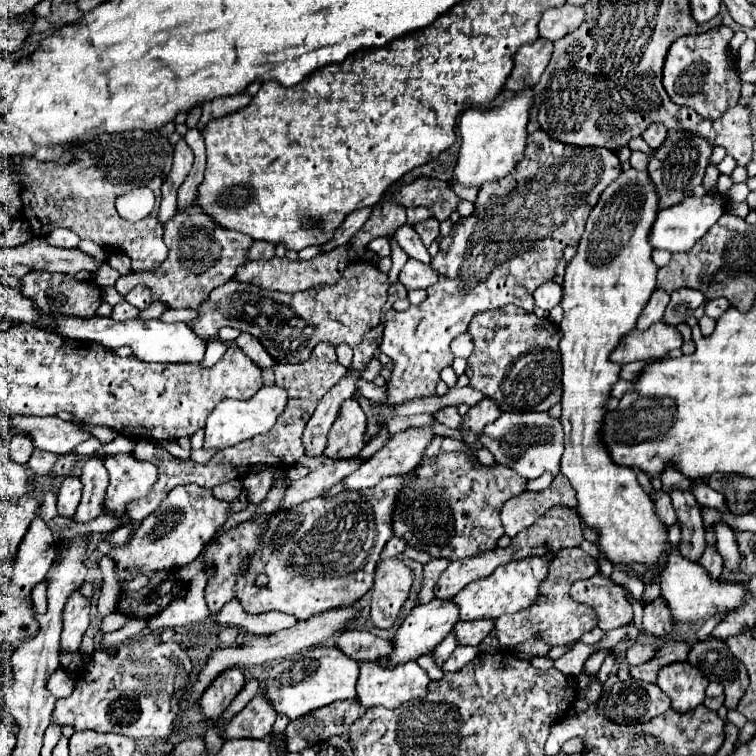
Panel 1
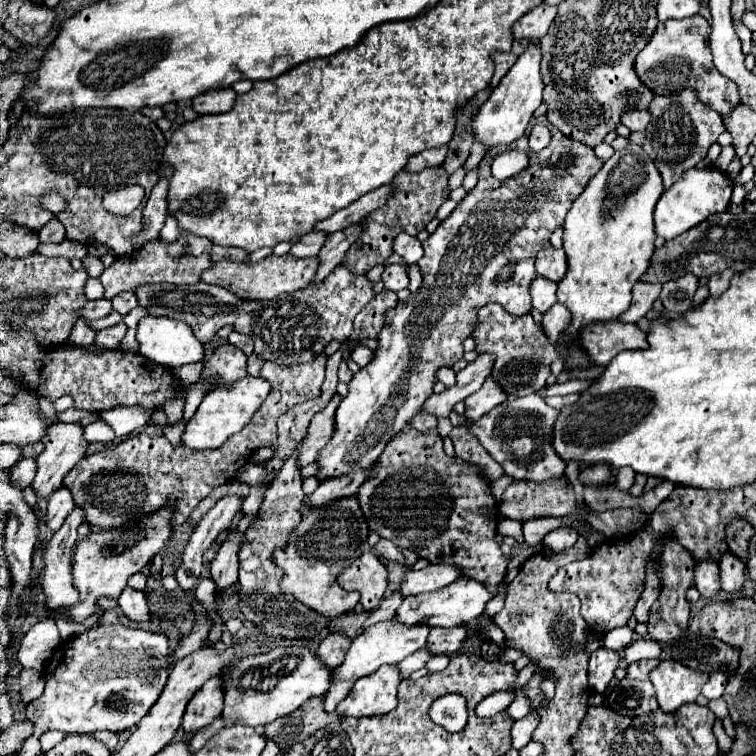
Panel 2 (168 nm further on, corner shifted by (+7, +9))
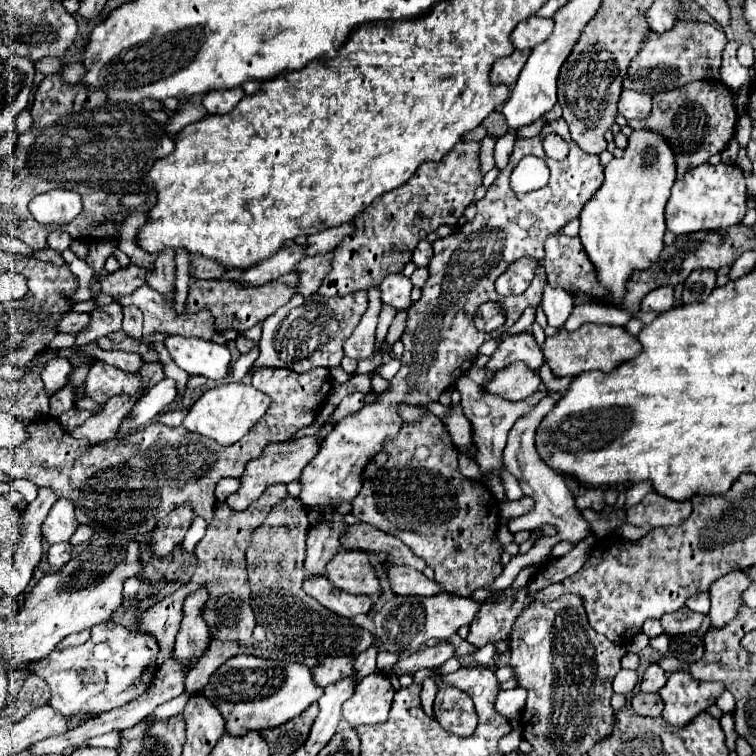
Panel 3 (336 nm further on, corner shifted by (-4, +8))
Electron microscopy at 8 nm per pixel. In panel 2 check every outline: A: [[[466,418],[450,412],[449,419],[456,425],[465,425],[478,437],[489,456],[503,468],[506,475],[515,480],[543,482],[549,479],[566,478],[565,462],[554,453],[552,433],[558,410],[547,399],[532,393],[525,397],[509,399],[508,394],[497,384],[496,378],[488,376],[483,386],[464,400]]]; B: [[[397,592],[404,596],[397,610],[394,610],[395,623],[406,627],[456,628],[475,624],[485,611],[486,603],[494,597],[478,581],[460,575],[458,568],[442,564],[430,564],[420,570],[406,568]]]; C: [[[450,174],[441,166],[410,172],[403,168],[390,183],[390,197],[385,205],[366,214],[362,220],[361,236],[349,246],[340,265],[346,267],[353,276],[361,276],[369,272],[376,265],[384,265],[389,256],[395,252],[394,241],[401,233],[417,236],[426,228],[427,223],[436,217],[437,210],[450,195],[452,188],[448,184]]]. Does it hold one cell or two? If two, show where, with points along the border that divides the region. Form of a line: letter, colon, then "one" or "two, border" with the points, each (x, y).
A: two, border (509, 399), (494, 406), (471, 422)
B: two, border (459, 573), (456, 579), (445, 586), (404, 596)
C: one

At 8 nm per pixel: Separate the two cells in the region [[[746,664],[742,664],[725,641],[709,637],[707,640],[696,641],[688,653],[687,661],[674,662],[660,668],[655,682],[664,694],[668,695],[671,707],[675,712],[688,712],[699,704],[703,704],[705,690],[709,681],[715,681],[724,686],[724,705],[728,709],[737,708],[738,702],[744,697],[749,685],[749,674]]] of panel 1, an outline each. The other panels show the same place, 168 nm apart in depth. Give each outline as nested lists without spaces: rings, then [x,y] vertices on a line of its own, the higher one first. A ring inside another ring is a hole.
[[[709,637],[696,641],[688,653],[687,661],[701,670],[708,681],[724,686],[724,705],[728,709],[737,708],[749,685],[746,664],[742,664],[725,641]]]
[[[674,662],[660,668],[655,682],[668,695],[675,712],[688,712],[703,704],[708,678],[691,662]]]

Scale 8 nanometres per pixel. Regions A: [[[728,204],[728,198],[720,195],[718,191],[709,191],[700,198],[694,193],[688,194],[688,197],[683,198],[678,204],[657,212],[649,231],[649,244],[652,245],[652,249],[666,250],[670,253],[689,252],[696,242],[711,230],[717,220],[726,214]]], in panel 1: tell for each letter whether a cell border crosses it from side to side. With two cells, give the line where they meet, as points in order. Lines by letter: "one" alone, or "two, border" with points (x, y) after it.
A: one

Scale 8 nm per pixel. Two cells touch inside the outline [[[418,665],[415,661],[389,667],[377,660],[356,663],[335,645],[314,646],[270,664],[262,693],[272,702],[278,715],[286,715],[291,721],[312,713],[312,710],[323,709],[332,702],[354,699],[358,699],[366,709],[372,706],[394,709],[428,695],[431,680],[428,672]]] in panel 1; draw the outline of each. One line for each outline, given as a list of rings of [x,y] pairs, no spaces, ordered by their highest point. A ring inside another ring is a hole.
[[[314,646],[301,650],[298,654],[268,666],[269,675],[262,693],[272,702],[278,715],[286,715],[292,720],[304,717],[312,710],[323,709],[332,702],[357,699],[356,684],[359,678],[359,663],[334,646]]]
[[[365,661],[359,663],[359,678],[356,684],[357,699],[364,708],[384,706],[394,709],[413,699],[424,699],[428,695],[430,678],[428,672],[422,669],[415,661],[400,663],[400,665],[385,667],[383,663]]]

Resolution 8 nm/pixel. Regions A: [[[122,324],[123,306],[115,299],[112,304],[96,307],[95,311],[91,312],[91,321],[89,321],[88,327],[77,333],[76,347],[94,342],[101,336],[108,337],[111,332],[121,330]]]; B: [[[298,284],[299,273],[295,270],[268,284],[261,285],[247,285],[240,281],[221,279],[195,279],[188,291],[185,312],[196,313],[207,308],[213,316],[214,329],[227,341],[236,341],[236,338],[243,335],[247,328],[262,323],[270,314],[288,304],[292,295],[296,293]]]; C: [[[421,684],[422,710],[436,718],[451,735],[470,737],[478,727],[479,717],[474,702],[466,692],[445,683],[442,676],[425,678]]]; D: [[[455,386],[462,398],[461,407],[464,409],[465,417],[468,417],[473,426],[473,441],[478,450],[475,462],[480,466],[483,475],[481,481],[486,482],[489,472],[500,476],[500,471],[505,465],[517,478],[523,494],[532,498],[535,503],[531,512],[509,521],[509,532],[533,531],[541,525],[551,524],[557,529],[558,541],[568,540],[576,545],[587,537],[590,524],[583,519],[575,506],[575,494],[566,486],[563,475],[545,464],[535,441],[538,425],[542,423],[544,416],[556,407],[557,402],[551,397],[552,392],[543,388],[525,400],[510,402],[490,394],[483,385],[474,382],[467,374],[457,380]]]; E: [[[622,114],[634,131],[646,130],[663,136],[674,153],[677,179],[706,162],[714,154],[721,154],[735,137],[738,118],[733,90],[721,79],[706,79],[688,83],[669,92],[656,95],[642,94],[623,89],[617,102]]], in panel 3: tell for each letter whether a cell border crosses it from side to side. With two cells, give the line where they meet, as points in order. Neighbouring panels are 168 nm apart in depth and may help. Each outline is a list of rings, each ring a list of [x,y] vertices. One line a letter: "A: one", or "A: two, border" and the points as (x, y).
A: one
B: one
C: two, border (431, 677), (437, 689), (433, 707), (435, 717)
D: two, border (550, 397), (544, 397), (511, 426), (507, 432), (505, 445), (502, 450), (503, 464)
E: two, border (653, 95), (650, 112), (646, 117), (635, 120)

